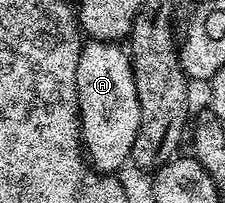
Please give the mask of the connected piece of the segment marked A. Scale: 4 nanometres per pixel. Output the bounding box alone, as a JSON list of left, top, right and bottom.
[76,40,140,172]

